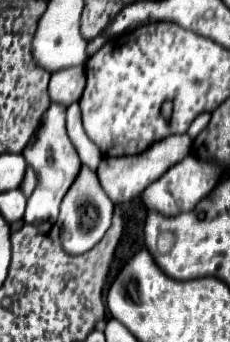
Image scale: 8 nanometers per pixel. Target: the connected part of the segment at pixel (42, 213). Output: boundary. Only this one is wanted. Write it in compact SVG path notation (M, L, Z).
M54 103L50 105L46 115L42 117L42 125L40 125L34 141L30 143L30 147L24 149L22 155L26 157L28 165L38 173L38 185L36 185L32 197L28 199L24 221L26 223L42 223L42 221L56 223L60 201L68 193L70 185L74 183L74 179L82 167L78 153L66 135L66 109L62 105L54 105Z

